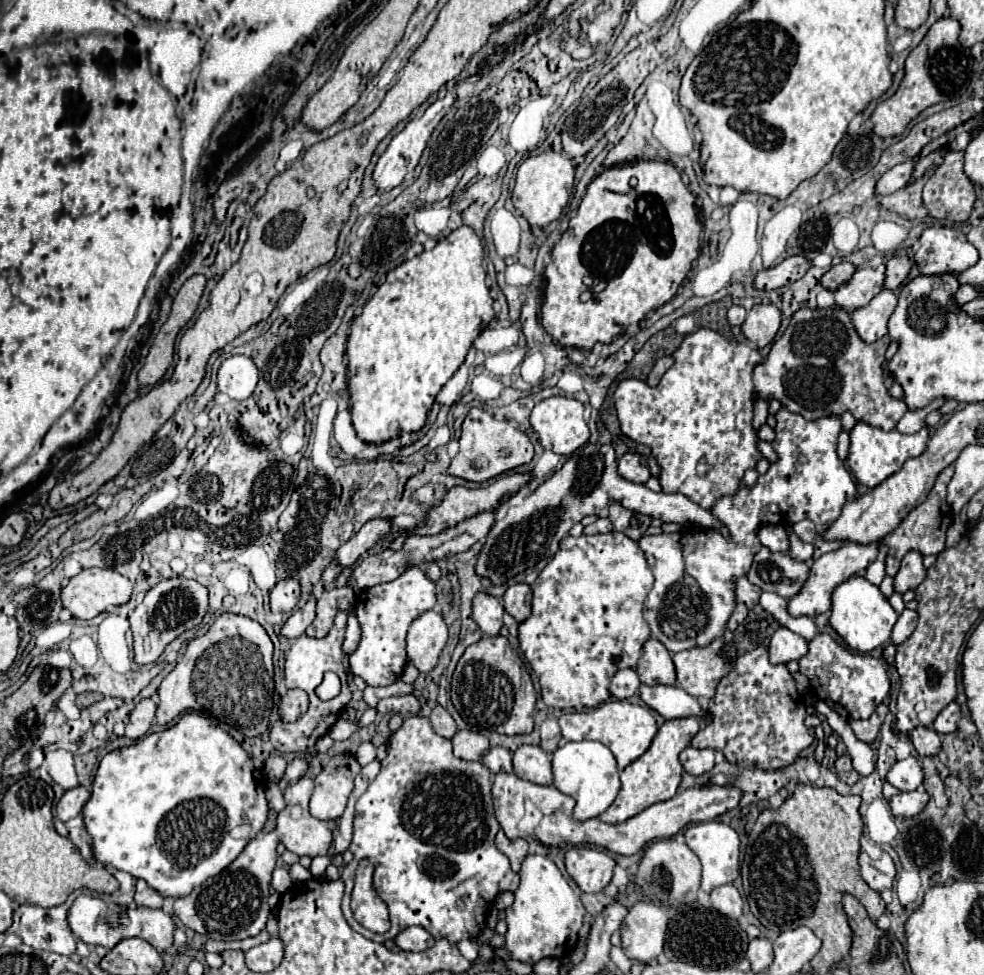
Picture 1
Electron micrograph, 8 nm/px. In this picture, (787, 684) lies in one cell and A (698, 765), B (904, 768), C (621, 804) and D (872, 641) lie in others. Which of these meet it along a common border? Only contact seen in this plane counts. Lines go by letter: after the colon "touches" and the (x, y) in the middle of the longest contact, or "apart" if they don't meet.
A: touches (703, 748)
B: apart
C: touches (696, 734)
D: apart

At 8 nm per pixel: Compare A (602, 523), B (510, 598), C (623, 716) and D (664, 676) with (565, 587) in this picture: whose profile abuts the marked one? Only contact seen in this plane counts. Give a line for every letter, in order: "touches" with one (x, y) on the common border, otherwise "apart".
A: touches (599, 533)
B: touches (531, 605)
C: touches (593, 707)
D: touches (642, 651)

